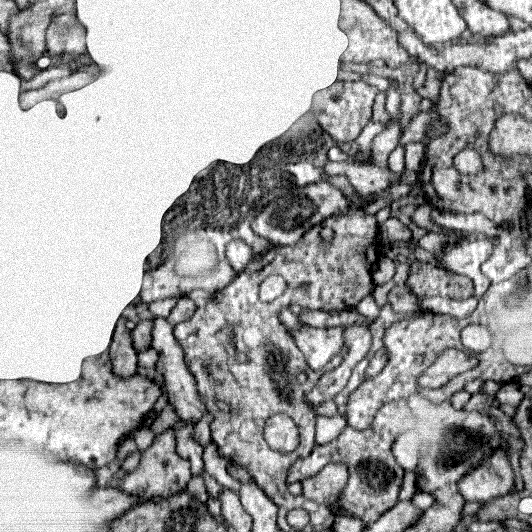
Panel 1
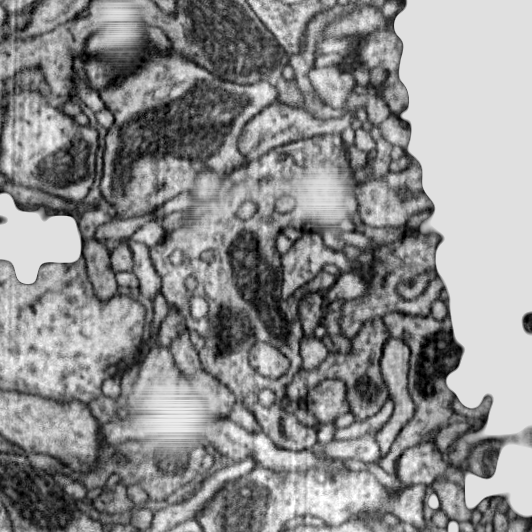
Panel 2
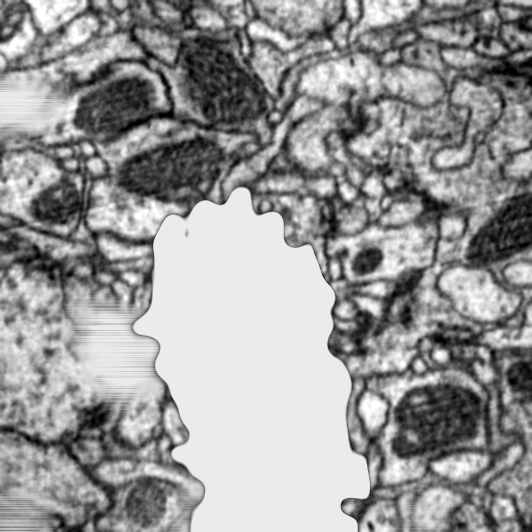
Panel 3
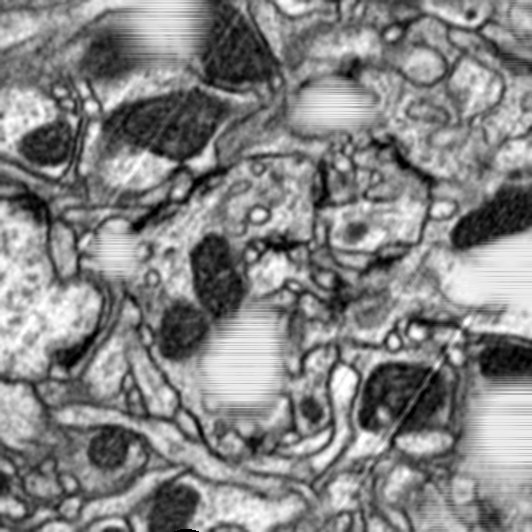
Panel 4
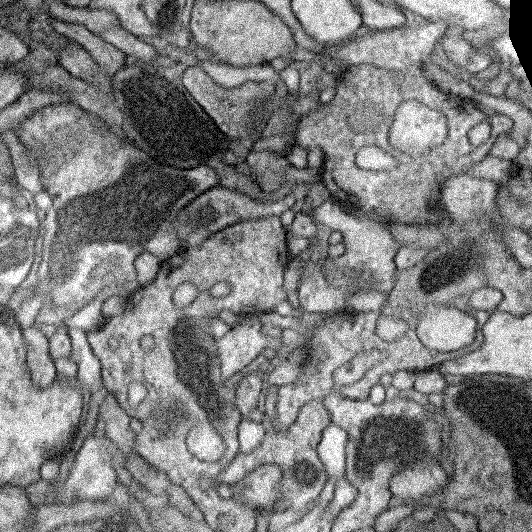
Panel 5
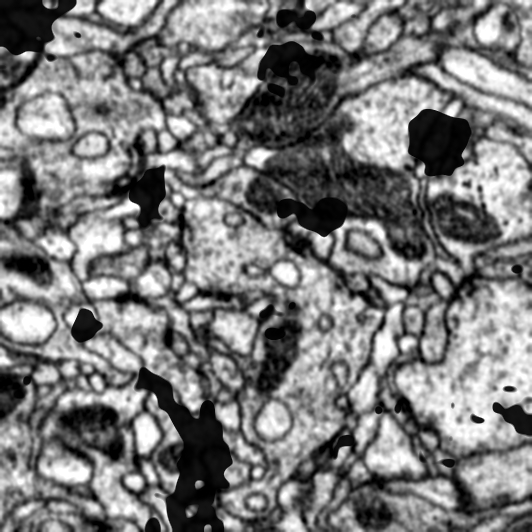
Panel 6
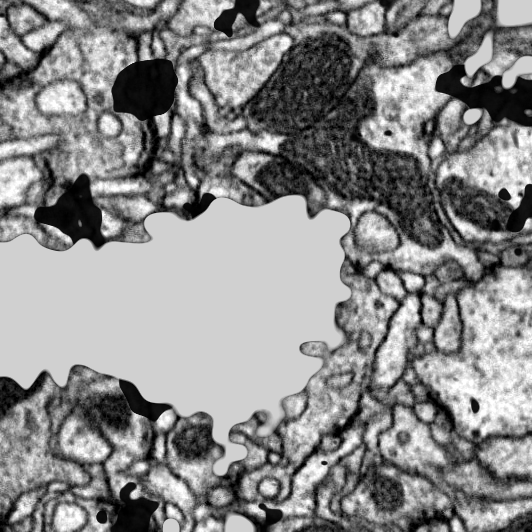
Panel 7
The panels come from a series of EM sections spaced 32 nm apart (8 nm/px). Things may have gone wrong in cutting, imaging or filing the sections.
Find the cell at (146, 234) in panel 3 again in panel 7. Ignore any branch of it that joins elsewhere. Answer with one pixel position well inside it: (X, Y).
(369, 154)

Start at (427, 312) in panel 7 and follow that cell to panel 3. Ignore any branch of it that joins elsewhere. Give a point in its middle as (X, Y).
(104, 297)

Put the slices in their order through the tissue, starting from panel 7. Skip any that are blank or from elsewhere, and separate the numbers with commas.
7, 1, 6, 5, 2, 4, 3

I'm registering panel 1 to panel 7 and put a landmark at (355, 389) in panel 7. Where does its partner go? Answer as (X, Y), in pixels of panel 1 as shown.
(214, 418)

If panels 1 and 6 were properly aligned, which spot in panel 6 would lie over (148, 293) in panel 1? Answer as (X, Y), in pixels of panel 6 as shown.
(409, 281)

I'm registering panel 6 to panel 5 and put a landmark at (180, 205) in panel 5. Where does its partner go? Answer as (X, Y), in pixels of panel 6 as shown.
(286, 184)

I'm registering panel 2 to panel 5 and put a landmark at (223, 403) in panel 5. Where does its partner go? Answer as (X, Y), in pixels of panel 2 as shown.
(285, 319)

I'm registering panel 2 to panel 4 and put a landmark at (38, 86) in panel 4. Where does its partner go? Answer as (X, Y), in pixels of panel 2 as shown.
(50, 108)

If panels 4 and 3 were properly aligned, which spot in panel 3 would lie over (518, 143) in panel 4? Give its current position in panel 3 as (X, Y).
(523, 156)

